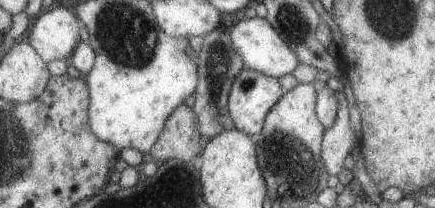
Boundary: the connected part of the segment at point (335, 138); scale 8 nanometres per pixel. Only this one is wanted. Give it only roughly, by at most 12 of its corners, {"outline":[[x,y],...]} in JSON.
{"outline":[[338,94],[336,117],[324,129],[321,160],[329,175],[342,171],[358,145],[346,98]]}

